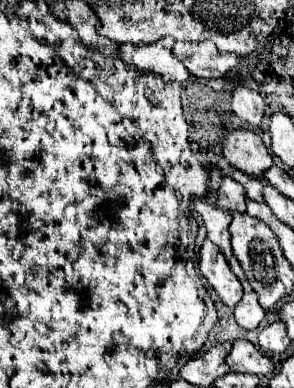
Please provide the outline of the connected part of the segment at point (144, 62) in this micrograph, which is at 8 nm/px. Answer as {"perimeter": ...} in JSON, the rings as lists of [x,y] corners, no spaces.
{"perimeter":[[[161,37],[159,41],[149,45],[121,45],[119,59],[137,65],[137,69],[143,73],[157,73],[165,81],[183,83],[189,77],[189,71],[183,67],[181,61],[173,57],[173,43],[173,37]]]}

